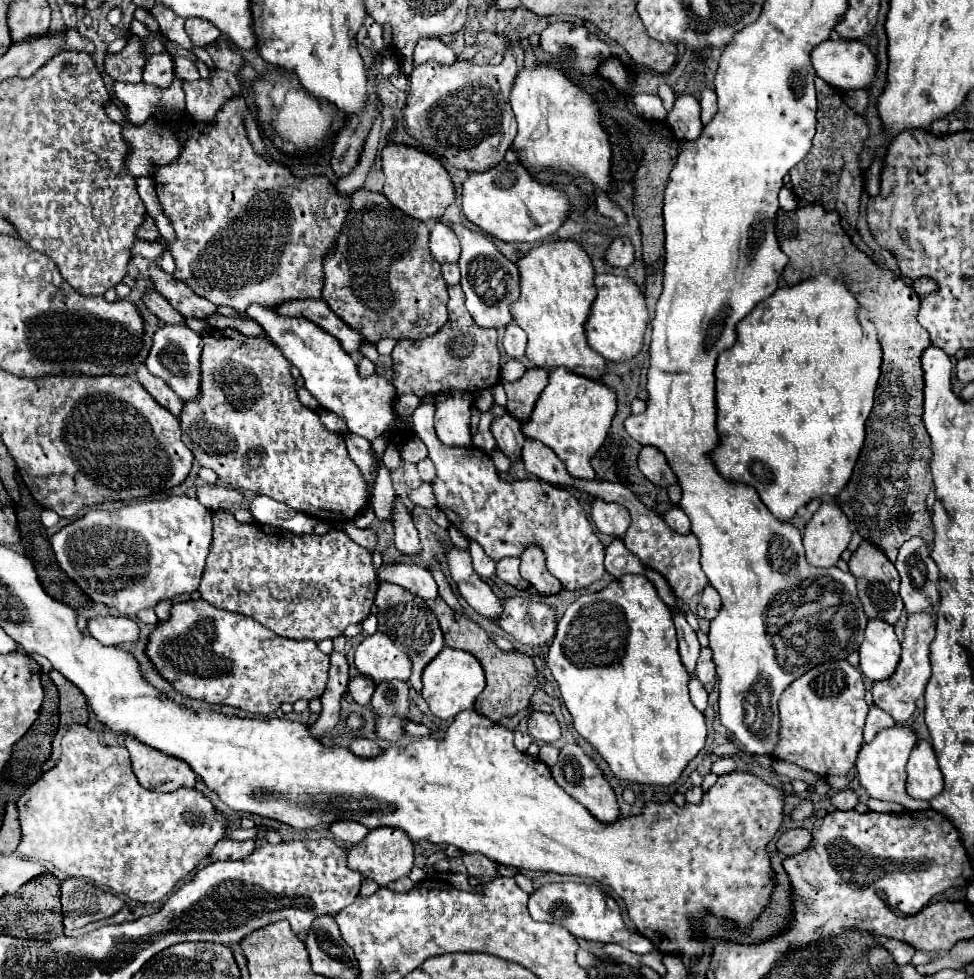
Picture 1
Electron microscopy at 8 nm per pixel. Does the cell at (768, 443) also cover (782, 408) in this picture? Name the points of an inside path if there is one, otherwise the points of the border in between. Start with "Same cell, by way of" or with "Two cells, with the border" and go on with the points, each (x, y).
Same cell, by way of (766, 428)

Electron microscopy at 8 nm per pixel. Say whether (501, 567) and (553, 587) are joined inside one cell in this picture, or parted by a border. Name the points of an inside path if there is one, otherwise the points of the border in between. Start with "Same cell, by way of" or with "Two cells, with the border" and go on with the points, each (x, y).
Two cells, with the border (519, 557), (519, 559), (521, 560), (521, 564), (519, 567), (520, 574), (529, 585)

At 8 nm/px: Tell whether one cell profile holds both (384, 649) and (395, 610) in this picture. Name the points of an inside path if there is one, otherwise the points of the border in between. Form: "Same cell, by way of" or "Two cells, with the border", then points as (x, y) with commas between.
Two cells, with the border (378, 632), (388, 636), (396, 645), (396, 648), (399, 648), (408, 655), (412, 663), (409, 682)

